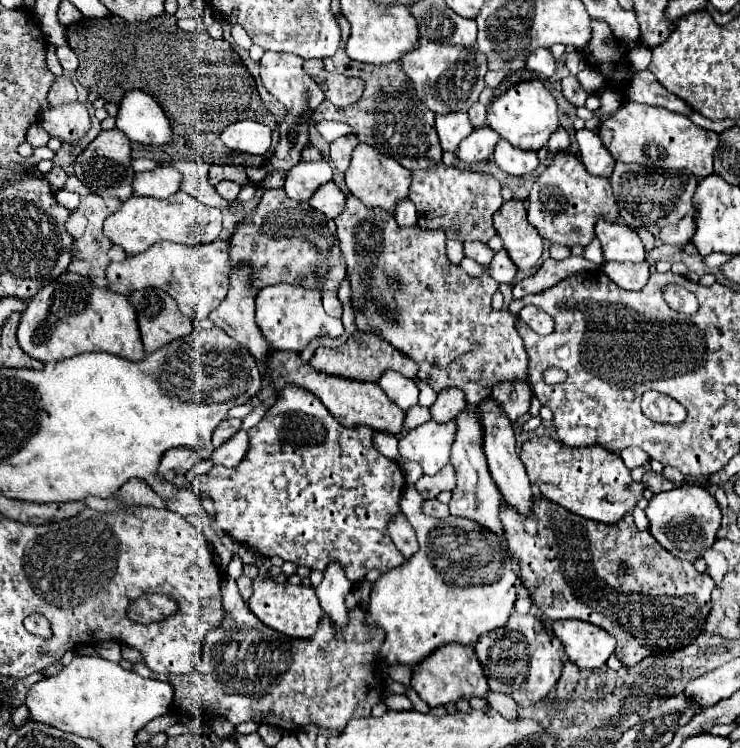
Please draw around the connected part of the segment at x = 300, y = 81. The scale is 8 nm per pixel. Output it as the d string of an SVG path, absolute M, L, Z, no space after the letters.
M265 52L263 58L259 60L259 68L261 68L261 80L265 84L265 88L271 92L271 96L275 96L287 110L283 122L277 124L277 132L279 132L279 144L275 146L275 152L271 154L271 158L265 160L263 168L267 172L289 172L291 166L301 162L301 150L307 146L309 142L309 122L313 120L315 110L319 108L319 104L325 100L323 98L323 90L319 90L319 86L315 86L313 78L307 74L307 70L303 70L303 58L295 56L295 54L287 54L287 52Z

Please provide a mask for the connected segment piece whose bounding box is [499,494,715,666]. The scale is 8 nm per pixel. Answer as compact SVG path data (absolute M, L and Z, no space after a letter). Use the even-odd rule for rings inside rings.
M541 494L533 496L531 514L519 514L513 506L501 504L499 520L503 522L503 534L509 552L519 564L519 578L523 588L531 594L535 610L547 620L577 618L591 622L609 634L615 636L617 648L615 654L625 666L633 666L645 656L675 652L677 648L693 642L701 630L703 622L711 610L711 590L715 588L713 578L707 572L695 572L691 562L675 558L671 552L663 550L659 542L649 532L637 532L635 542L631 544L631 528L635 524L631 514L625 514L619 522L607 526L603 522L591 522L579 518L569 510L563 510L551 500L543 500ZM619 562L625 562L633 568L627 576L617 570Z

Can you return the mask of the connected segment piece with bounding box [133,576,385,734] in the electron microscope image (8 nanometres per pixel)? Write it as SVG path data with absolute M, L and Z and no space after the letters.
M225 578L223 582L223 610L227 614L223 616L223 622L219 628L215 628L203 648L201 648L201 664L195 668L195 672L187 676L165 676L165 674L155 674L145 666L145 662L133 662L133 672L145 676L145 678L155 678L155 680L165 680L175 688L175 706L181 714L187 716L223 716L233 724L241 722L257 722L257 724L273 724L281 730L297 732L307 724L317 724L319 730L333 730L333 732L343 732L347 722L351 718L363 718L371 716L371 708L381 702L383 698L383 686L385 680L379 670L373 670L373 666L381 664L379 658L379 646L383 642L383 630L375 630L367 626L367 610L361 606L355 606L349 610L349 622L343 628L335 628L331 624L331 618L323 614L319 622L319 630L311 638L287 638L285 634L279 634L259 622L247 610L247 604L241 600L241 594L237 590L237 584L233 578Z

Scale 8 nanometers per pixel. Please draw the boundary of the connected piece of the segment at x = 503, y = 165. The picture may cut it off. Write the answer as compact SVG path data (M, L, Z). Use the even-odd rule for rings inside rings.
M503 138L497 142L493 158L495 158L497 166L511 176L531 174L539 166L539 158L537 158L535 150L519 150Z

